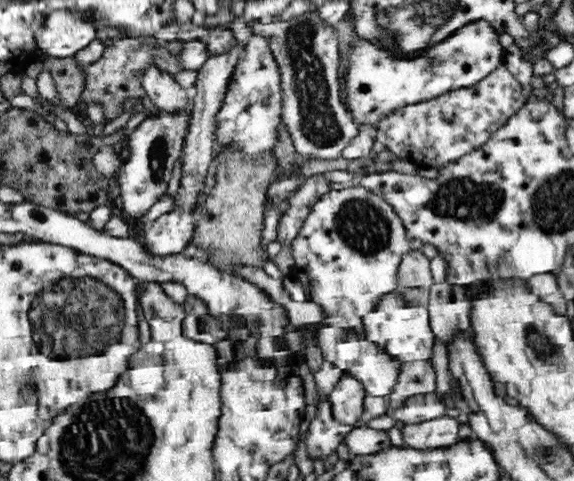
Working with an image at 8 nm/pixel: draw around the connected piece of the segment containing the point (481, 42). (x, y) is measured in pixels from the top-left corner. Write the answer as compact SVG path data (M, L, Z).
M476 20L454 32L449 39L427 48L426 54L416 60L395 60L382 48L382 42L356 41L347 72L348 101L356 124L376 125L392 108L442 96L447 92L468 88L486 78L503 64L504 47L494 25L486 20Z

